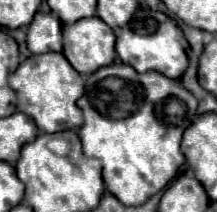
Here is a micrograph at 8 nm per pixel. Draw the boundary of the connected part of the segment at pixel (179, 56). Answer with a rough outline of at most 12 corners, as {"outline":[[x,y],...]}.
{"outline":[[148,18],[120,28],[116,52],[136,72],[180,78],[188,56]]}

